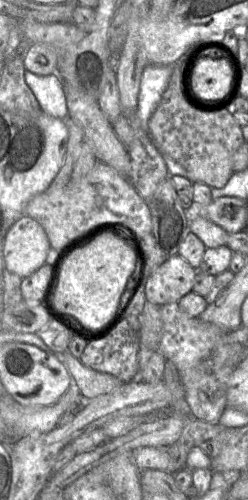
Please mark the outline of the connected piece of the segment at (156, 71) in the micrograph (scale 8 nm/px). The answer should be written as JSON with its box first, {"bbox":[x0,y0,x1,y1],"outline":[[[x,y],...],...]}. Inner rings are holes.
{"bbox":[136,64,172,132],"outline":[[[149,64],[141,77],[136,116],[148,132],[148,121],[162,99],[172,74],[172,66]]]}

